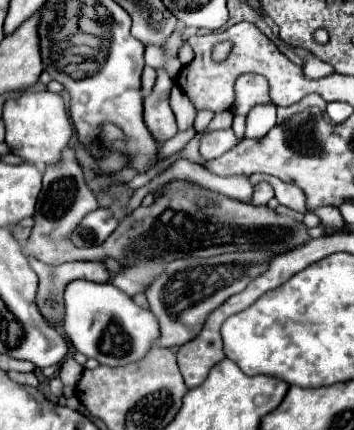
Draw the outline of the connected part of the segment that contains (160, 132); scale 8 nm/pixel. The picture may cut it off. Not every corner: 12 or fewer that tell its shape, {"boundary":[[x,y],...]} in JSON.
{"boundary":[[156,71],[156,85],[144,99],[144,121],[164,143],[176,135],[168,105],[174,81]]}

